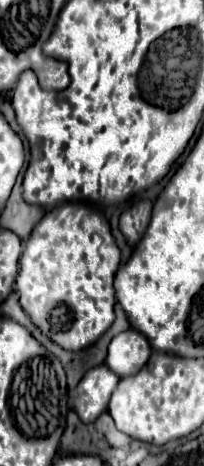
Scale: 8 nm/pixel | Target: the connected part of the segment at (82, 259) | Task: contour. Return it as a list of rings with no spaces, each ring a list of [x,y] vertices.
[[[64,203],[48,211],[34,227],[20,257],[16,289],[32,323],[56,345],[80,351],[96,343],[114,321],[114,275],[120,249],[106,217],[94,205]]]

